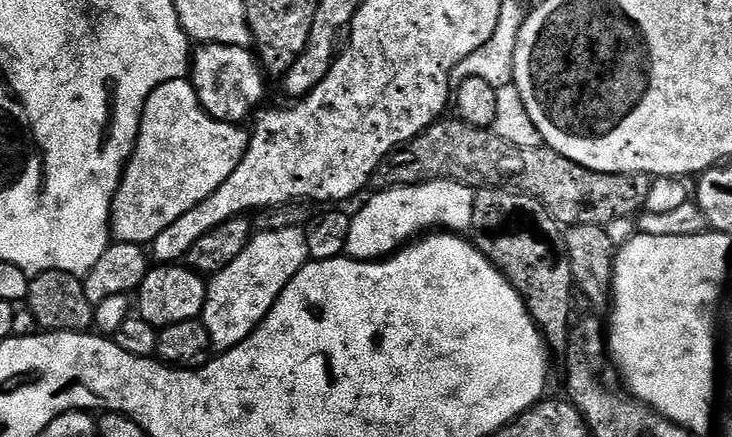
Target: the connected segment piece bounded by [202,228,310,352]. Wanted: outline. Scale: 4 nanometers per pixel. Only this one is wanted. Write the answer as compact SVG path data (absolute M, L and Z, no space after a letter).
M304 228L257 231L246 250L242 250L226 270L207 281L208 293L202 319L213 349L228 352L241 344L263 322L266 314L270 314L282 290L286 290L294 274L298 274L309 260Z

